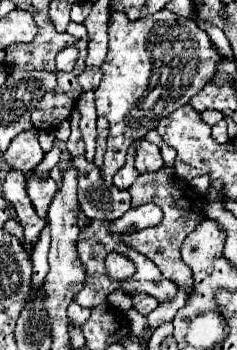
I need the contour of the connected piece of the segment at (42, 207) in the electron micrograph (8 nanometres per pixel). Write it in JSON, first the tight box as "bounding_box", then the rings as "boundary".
{"bounding_box":[27,173,55,217],"boundary":[[[27,173],[27,193],[39,217],[45,217],[49,203],[55,195],[55,181],[45,173],[43,177],[31,177],[31,173]]]}

